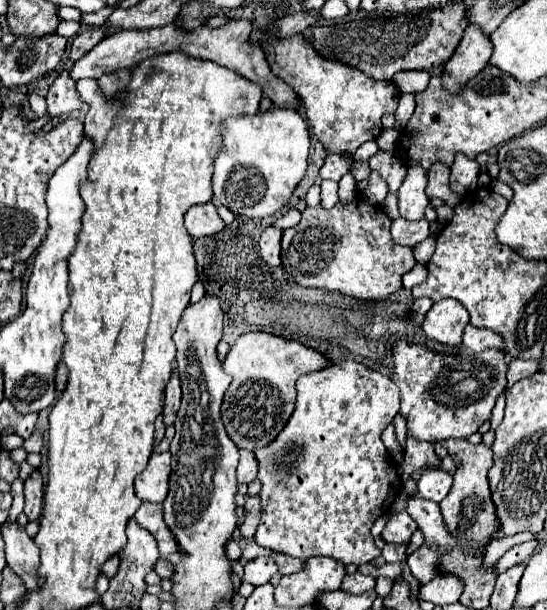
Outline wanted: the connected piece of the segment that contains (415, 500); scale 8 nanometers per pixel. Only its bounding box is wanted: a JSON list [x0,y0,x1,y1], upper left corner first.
[406,495,458,585]

